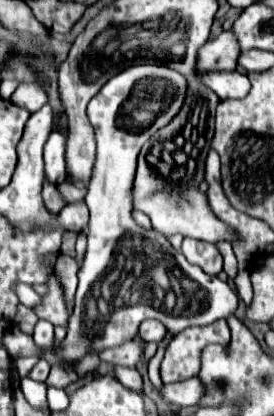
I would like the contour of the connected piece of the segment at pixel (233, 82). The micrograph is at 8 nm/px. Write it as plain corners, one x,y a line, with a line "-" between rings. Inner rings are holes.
233,70
233,72
209,72
209,76
201,76
201,82
205,86
209,86
221,100
243,98
249,92
249,78
237,70

